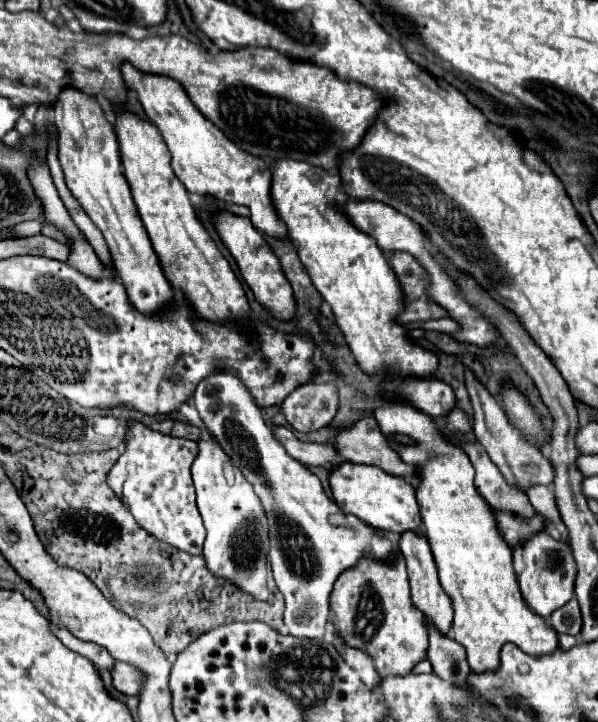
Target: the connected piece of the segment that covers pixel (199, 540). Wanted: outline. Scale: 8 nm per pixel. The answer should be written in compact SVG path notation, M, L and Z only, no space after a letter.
M132 423L128 435L132 439L108 473L108 485L150 535L180 547L190 555L200 555L206 531L196 507L196 493L190 475L198 451L196 443L162 435L142 423Z

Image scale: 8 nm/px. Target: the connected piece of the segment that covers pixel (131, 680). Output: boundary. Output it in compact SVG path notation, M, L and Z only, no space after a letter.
M118 661L112 671L114 671L112 673L112 685L116 691L120 691L124 695L138 695L140 685L142 685L142 677L132 665Z

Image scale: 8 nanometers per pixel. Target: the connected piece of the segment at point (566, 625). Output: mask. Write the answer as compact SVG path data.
M572 599L564 607L556 609L550 615L550 623L552 623L556 633L568 633L568 635L578 637L580 635L580 627L582 627L582 617L580 617L578 601Z

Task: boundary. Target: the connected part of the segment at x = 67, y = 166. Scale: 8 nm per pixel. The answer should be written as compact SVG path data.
M72 87L60 93L54 105L54 123L58 129L58 157L68 189L78 199L92 223L102 231L112 253L112 261L118 269L118 277L122 279L132 305L144 315L158 313L162 307L172 303L174 291L164 277L148 233L144 231L144 223L140 223L140 215L132 203L114 127L104 119L96 99Z

